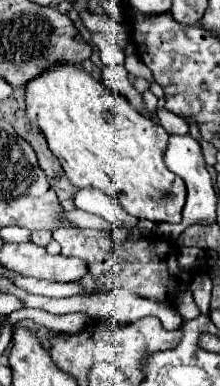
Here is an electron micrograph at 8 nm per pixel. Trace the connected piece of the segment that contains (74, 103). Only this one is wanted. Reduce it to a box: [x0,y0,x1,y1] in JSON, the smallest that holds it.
[27,64,185,222]

